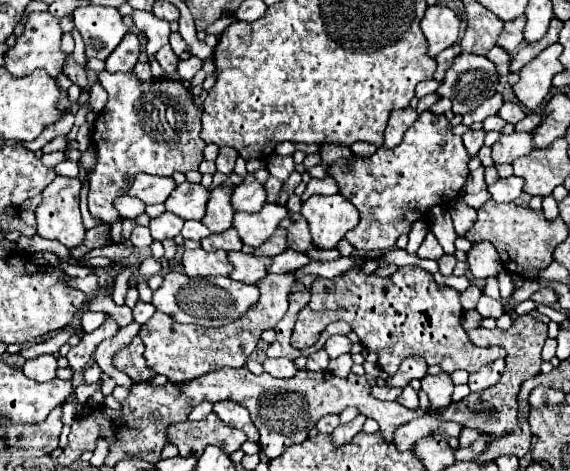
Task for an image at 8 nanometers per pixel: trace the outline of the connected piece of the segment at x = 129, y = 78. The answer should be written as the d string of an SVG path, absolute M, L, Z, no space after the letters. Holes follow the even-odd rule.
M104 70L96 74L96 82L106 88L108 104L98 114L92 132L92 140L98 148L98 164L90 172L88 208L94 218L114 224L120 216L112 202L122 194L118 190L126 184L126 176L138 172L172 176L174 172L198 170L206 146L200 138L202 110L196 106L184 82L176 78L152 78L150 82L140 82L134 72L112 74ZM152 136L172 136L172 140L158 142Z

